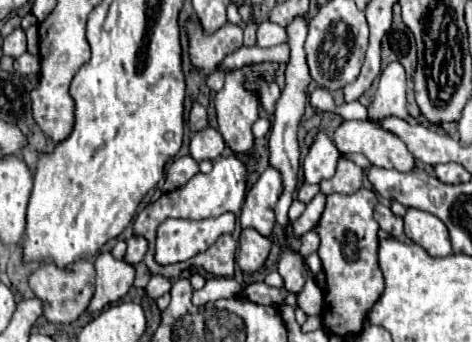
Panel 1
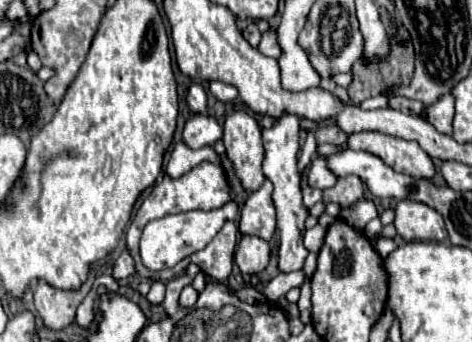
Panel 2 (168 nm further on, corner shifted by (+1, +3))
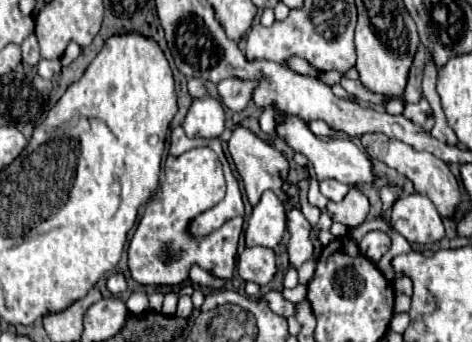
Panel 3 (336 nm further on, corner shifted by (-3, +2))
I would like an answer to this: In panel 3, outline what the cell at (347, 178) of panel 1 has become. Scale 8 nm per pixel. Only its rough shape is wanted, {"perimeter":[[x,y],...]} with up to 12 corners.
{"perimeter":[[351,187],[339,203],[329,201],[333,221],[357,227],[367,219],[369,201]]}

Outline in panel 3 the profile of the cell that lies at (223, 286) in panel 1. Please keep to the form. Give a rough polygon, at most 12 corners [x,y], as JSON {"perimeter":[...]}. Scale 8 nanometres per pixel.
{"perimeter":[[181,295],[175,317],[189,317],[193,303],[189,295]]}

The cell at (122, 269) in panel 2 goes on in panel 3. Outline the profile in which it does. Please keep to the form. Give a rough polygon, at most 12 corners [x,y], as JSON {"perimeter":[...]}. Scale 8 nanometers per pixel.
{"perimeter":[[111,275],[107,289],[113,295],[127,291],[123,275]]}

